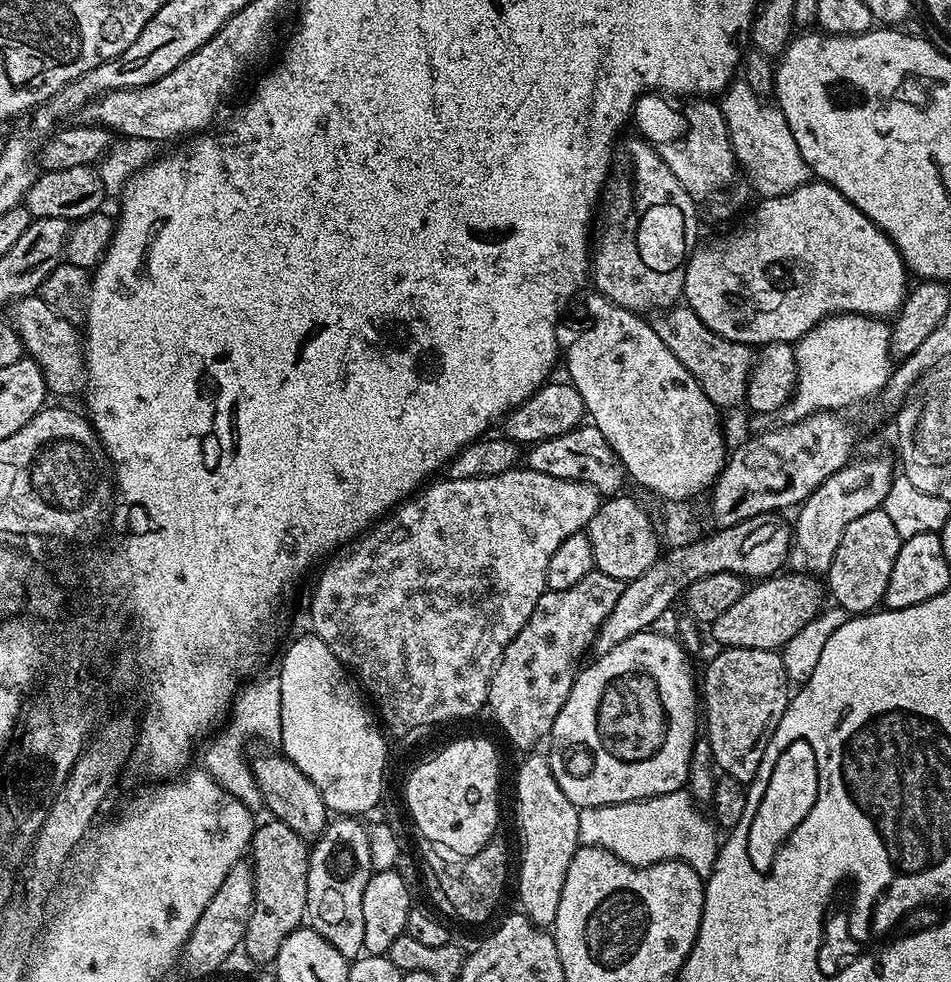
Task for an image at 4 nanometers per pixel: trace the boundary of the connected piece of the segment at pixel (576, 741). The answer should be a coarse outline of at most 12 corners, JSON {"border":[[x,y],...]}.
{"border":[[649,630],[585,663],[548,765],[582,809],[688,782],[698,684]]}

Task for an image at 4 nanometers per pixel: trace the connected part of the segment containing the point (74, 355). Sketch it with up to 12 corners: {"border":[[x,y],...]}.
{"border":[[39,294],[7,305],[49,393],[85,391],[77,325]]}

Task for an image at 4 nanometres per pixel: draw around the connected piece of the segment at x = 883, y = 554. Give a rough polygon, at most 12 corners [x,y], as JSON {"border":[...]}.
{"border":[[883,507],[846,526],[826,588],[879,609],[901,543]]}

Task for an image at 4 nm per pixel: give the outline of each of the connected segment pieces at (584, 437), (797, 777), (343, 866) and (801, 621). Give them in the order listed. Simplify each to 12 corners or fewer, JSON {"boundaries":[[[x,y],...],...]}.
{"boundaries":[[[598,429],[531,445],[526,467],[617,495],[626,473]],[[788,740],[765,752],[747,790],[762,802],[752,826],[754,864],[806,814],[816,794],[812,750]],[[333,819],[308,854],[307,923],[364,952],[368,828]],[[815,575],[747,587],[709,625],[722,648],[779,651],[823,609]]]}

